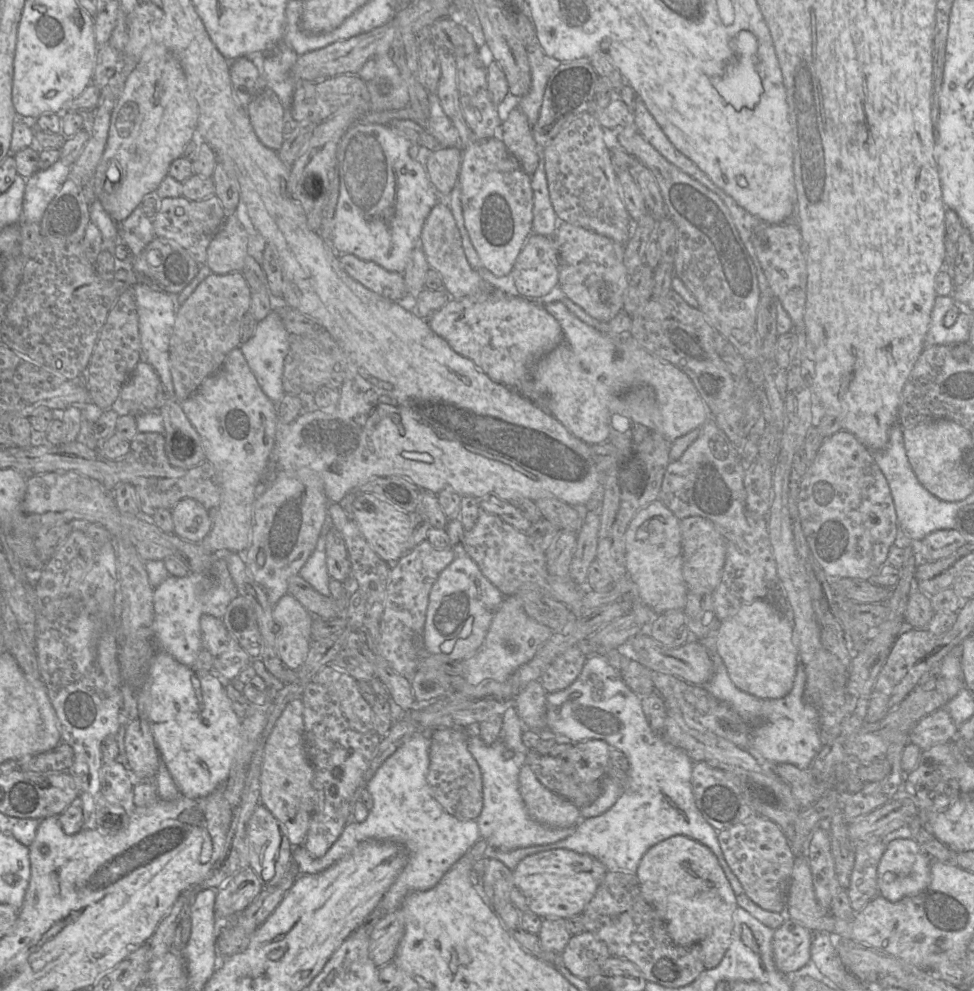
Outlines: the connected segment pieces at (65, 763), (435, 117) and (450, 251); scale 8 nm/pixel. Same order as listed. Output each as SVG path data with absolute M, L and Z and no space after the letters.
M60 742L55 748L18 761L18 769L31 772L64 771L73 764L70 745Z
M436 92L429 93L429 109L427 131L437 139L441 147L461 147L460 135L443 111Z
M438 202L432 208L423 224L420 246L426 255L430 269L439 272L444 283L444 289L452 298L461 299L492 290L480 273L470 266L464 253L460 232L449 206Z

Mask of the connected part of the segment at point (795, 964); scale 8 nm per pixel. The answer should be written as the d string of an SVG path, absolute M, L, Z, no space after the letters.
M790 918L774 931L773 957L784 974L798 971L811 961L813 932Z

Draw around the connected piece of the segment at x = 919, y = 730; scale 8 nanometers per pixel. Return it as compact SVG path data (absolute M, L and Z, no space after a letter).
M941 708L924 716L914 725L909 734L909 743L925 751L935 745L950 742L957 730L958 726L949 713Z

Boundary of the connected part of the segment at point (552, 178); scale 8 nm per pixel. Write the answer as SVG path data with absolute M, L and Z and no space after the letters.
M589 110L575 117L542 149L541 156L545 162L549 196L558 220L592 230L625 246L632 236L634 222L620 193L616 168L604 140L604 128L595 115Z

